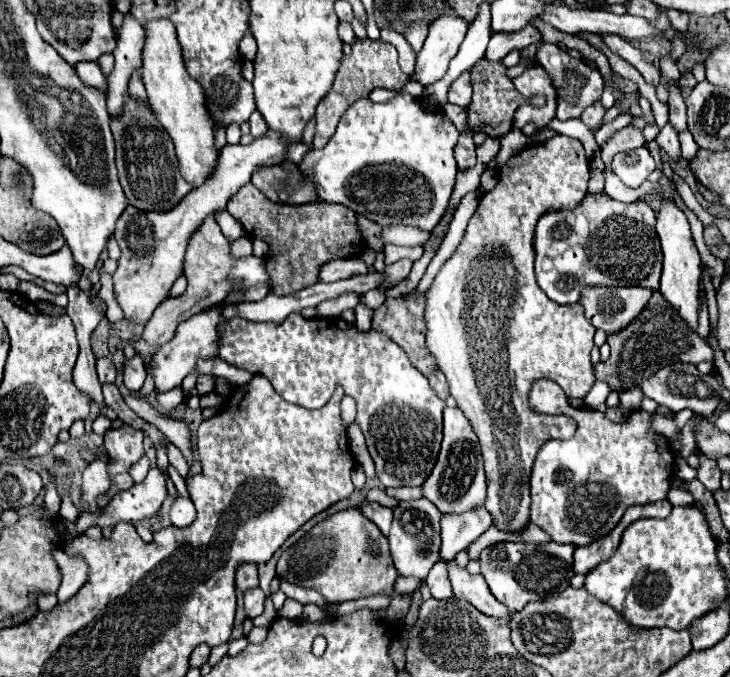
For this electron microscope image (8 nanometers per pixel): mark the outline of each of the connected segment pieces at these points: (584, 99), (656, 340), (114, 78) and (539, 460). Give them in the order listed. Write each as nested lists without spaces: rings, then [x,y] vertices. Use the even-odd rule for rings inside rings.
[[[546,41],[540,43],[536,57],[538,57],[538,63],[542,63],[542,67],[548,71],[550,81],[552,81],[556,93],[558,93],[558,99],[556,99],[556,103],[558,103],[558,107],[556,107],[556,117],[558,117],[560,121],[580,117],[580,113],[582,113],[588,105],[592,105],[592,103],[596,103],[596,101],[600,99],[602,89],[604,89],[604,79],[602,79],[600,71],[594,69],[594,67],[590,67],[590,65],[586,65],[584,59],[572,57],[568,51],[560,49],[560,47],[554,45],[554,43],[546,43]]]
[[[660,291],[652,293],[650,303],[636,321],[632,321],[624,331],[608,337],[608,345],[612,353],[608,361],[598,363],[594,367],[594,375],[596,379],[608,383],[610,389],[616,393],[640,387],[640,383],[652,377],[660,367],[678,361],[694,363],[694,365],[700,361],[714,363],[714,349],[708,345],[708,341],[700,339],[696,333],[688,329],[688,325],[676,315],[676,311],[668,305],[668,301],[662,297]]]
[[[124,15],[124,23],[118,31],[118,47],[114,49],[116,57],[116,67],[108,77],[108,111],[110,115],[118,115],[126,101],[126,89],[128,89],[128,79],[132,71],[140,69],[142,65],[142,47],[144,47],[144,29],[142,25],[130,15]]]
[[[550,379],[532,383],[528,403],[530,409],[536,405],[534,413],[567,415],[577,423],[572,439],[544,443],[532,467],[530,521],[546,531],[552,541],[588,545],[608,535],[630,505],[666,499],[674,453],[668,439],[648,427],[650,413],[634,411],[624,423],[612,423],[602,411],[572,407],[560,385]]]

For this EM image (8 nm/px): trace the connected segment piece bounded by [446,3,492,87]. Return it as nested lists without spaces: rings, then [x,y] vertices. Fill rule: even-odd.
[[[482,3],[478,7],[476,19],[472,21],[472,25],[466,33],[464,43],[460,45],[460,51],[456,53],[456,57],[460,57],[460,59],[454,57],[450,61],[450,69],[446,73],[448,75],[448,87],[458,75],[462,75],[470,67],[474,67],[474,63],[484,57],[490,35],[492,35],[492,31],[490,31],[490,3]]]

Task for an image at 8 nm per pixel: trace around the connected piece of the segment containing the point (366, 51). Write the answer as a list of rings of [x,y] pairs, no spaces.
[[[370,37],[366,39],[356,39],[352,43],[352,53],[344,55],[340,69],[336,73],[334,85],[328,91],[328,95],[324,97],[324,101],[318,105],[316,109],[316,135],[314,135],[314,149],[320,149],[328,143],[328,139],[334,135],[336,125],[340,121],[340,117],[344,115],[344,111],[358,99],[368,97],[372,89],[380,87],[380,89],[392,89],[392,91],[402,91],[404,85],[410,81],[410,77],[400,69],[398,65],[398,53],[396,47],[392,47],[390,43],[384,41],[374,41]]]

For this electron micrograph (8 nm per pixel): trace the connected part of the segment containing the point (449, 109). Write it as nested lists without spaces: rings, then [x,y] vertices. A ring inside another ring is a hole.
[[[446,101],[442,105],[442,109],[452,119],[452,123],[458,127],[458,131],[464,131],[464,123],[466,123],[466,111],[464,111],[464,107],[458,107],[458,105]]]

